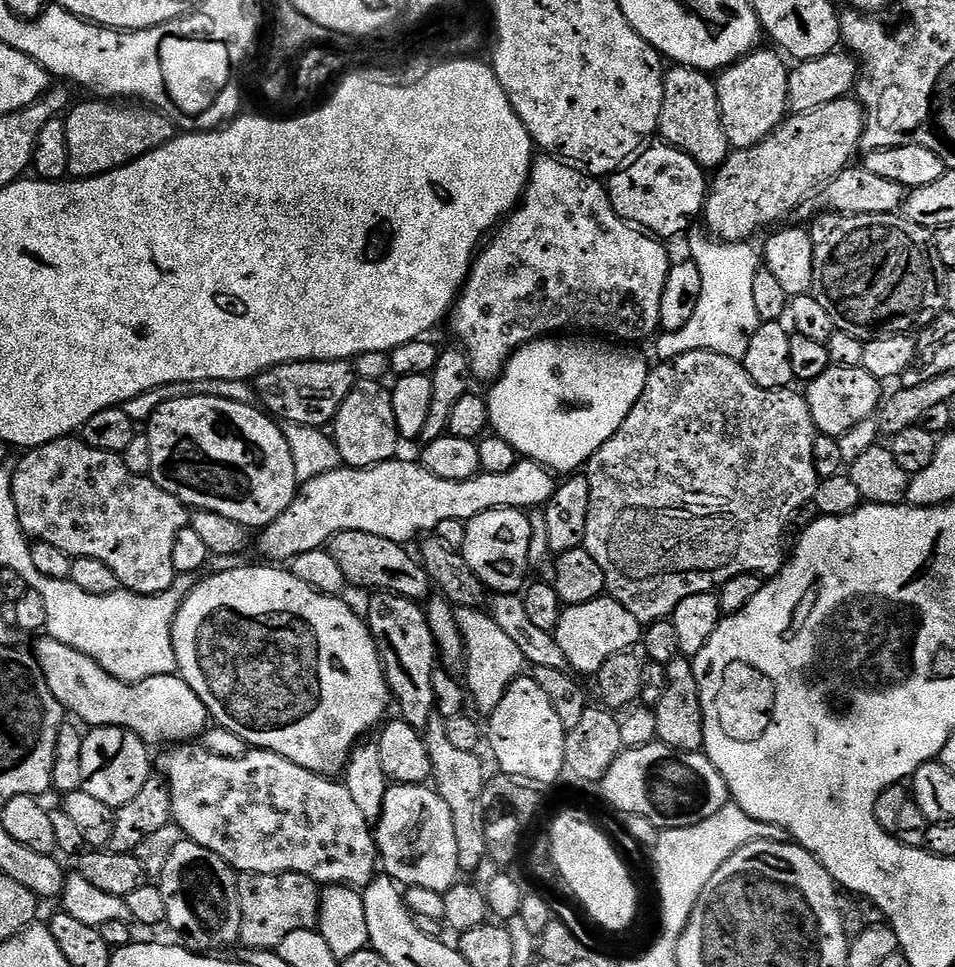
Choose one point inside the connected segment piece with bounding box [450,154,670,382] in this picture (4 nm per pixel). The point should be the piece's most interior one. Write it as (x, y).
(564, 259)

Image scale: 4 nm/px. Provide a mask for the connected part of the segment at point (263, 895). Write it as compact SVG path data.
M275 872L240 876L242 930L239 943L244 948L279 949L286 934L294 930L315 929L320 918L321 885L306 874Z

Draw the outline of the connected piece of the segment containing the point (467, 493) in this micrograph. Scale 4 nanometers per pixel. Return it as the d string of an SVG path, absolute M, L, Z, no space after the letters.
M403 458L375 464L372 468L341 466L299 485L290 506L259 533L260 552L272 562L290 562L298 554L324 548L339 532L378 534L378 538L407 545L415 536L435 533L432 531L439 524L448 524L451 520L467 522L499 508L543 509L555 494L556 486L553 473L525 459L517 462L514 470L506 470L506 474L481 472L462 482L438 478L427 472L423 463L411 464Z

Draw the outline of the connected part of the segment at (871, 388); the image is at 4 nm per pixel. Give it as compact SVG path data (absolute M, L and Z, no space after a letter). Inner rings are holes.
M830 367L826 370L826 374L822 374L822 378L807 381L806 388L808 388L806 399L810 406L810 414L821 437L839 438L846 435L854 426L858 426L858 422L875 417L882 403L881 381L876 380L874 374L870 374L862 367Z

